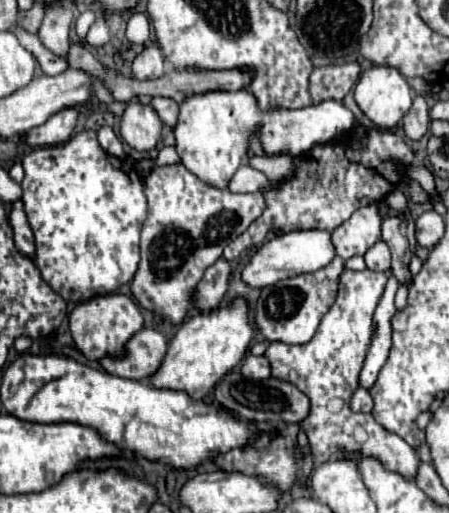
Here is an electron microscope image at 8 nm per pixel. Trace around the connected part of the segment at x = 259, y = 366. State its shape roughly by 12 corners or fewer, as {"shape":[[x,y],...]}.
{"shape":[[249,354],[241,374],[249,380],[265,380],[271,366],[263,356]]}

